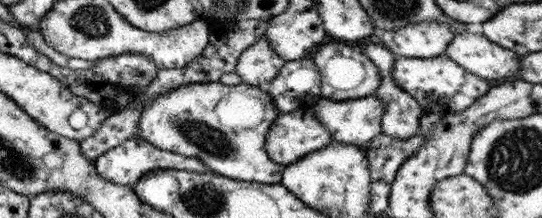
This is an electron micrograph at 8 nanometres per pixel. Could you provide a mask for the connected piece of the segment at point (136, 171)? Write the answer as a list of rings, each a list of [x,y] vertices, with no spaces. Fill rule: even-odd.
[[[130,136],[128,139],[122,141],[122,143],[116,145],[112,149],[102,153],[96,159],[94,159],[94,170],[100,178],[108,180],[108,182],[134,187],[137,179],[146,174],[147,171],[164,168],[164,169],[186,169],[188,171],[196,171],[196,173],[208,173],[208,168],[193,157],[181,156],[170,151],[164,151],[163,149],[156,149],[151,143],[144,141],[141,137]]]

